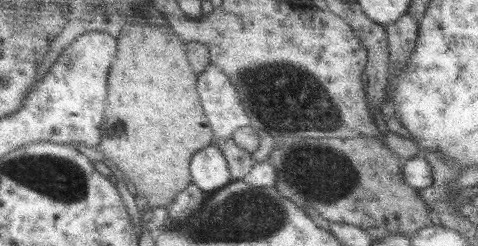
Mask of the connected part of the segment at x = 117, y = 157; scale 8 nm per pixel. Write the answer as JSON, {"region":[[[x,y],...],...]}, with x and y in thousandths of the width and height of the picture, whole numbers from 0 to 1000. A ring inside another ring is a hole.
{"region":[[[305,77],[303,93],[266,98],[249,146],[245,260],[232,276],[228,317],[228,439],[220,496],[220,569],[211,585],[220,634],[278,740],[272,764],[287,764],[314,846],[343,841],[404,744],[400,663],[412,614],[450,585],[452,537],[429,463],[423,398],[416,398],[414,301],[393,236],[393,175],[362,110],[341,110]]]}

